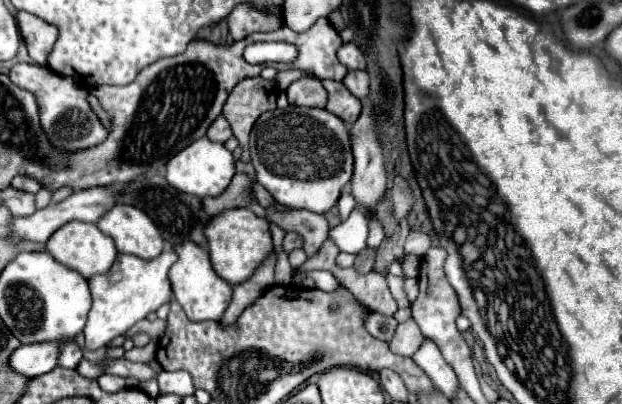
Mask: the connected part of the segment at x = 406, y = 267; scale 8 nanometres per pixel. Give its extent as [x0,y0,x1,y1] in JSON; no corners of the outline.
[402,254,420,278]

